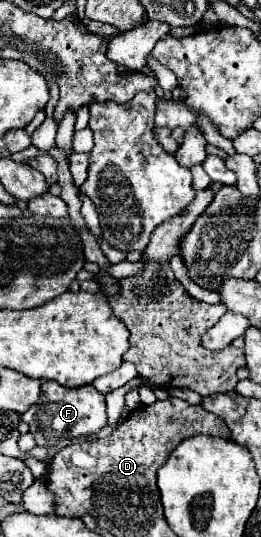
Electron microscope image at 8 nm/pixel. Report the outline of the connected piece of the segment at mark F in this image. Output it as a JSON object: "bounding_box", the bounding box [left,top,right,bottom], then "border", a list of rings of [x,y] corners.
{"bounding_box":[22,380,108,446],"border":[[[48,380],[42,384],[40,400],[22,414],[22,420],[30,426],[30,434],[34,436],[38,446],[56,446],[60,440],[98,432],[108,422],[104,396],[92,384],[72,390],[72,388],[60,386],[54,380]]]}

